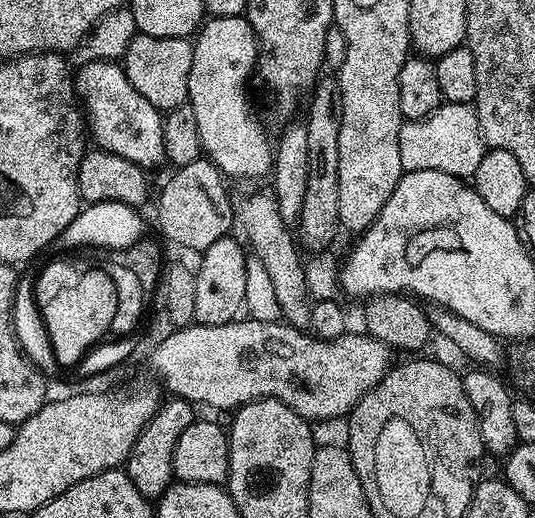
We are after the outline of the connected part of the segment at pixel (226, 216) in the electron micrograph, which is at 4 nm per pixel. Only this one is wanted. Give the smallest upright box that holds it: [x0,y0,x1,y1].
[156,156,234,252]

